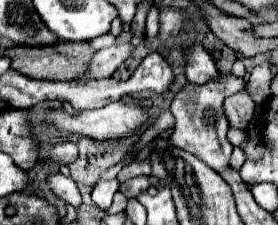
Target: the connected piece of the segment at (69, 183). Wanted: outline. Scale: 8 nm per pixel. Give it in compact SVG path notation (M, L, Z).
M53 174L53 176L49 178L49 184L51 184L53 192L55 192L59 198L63 198L67 204L71 204L71 206L75 206L75 208L79 208L79 206L83 204L81 194L79 194L79 190L77 190L77 184L75 184L71 178L67 178L67 176L63 176L63 174Z

